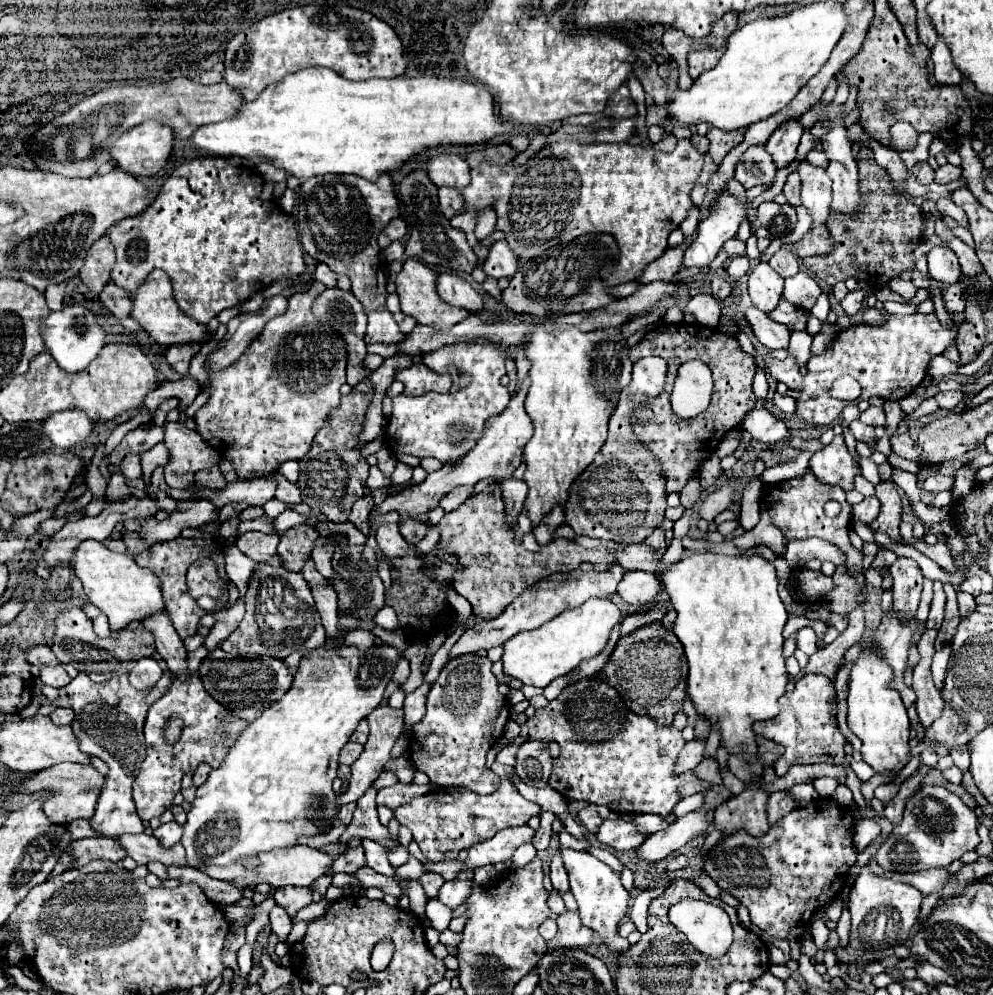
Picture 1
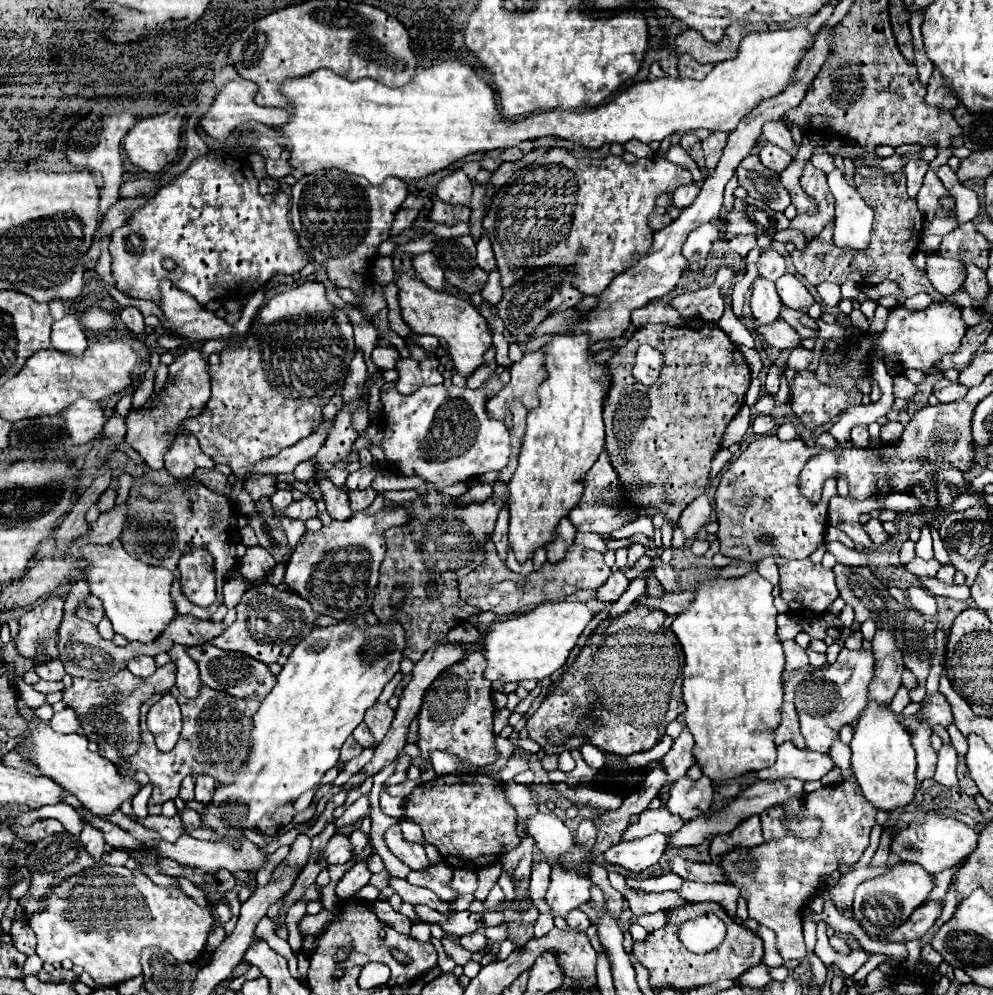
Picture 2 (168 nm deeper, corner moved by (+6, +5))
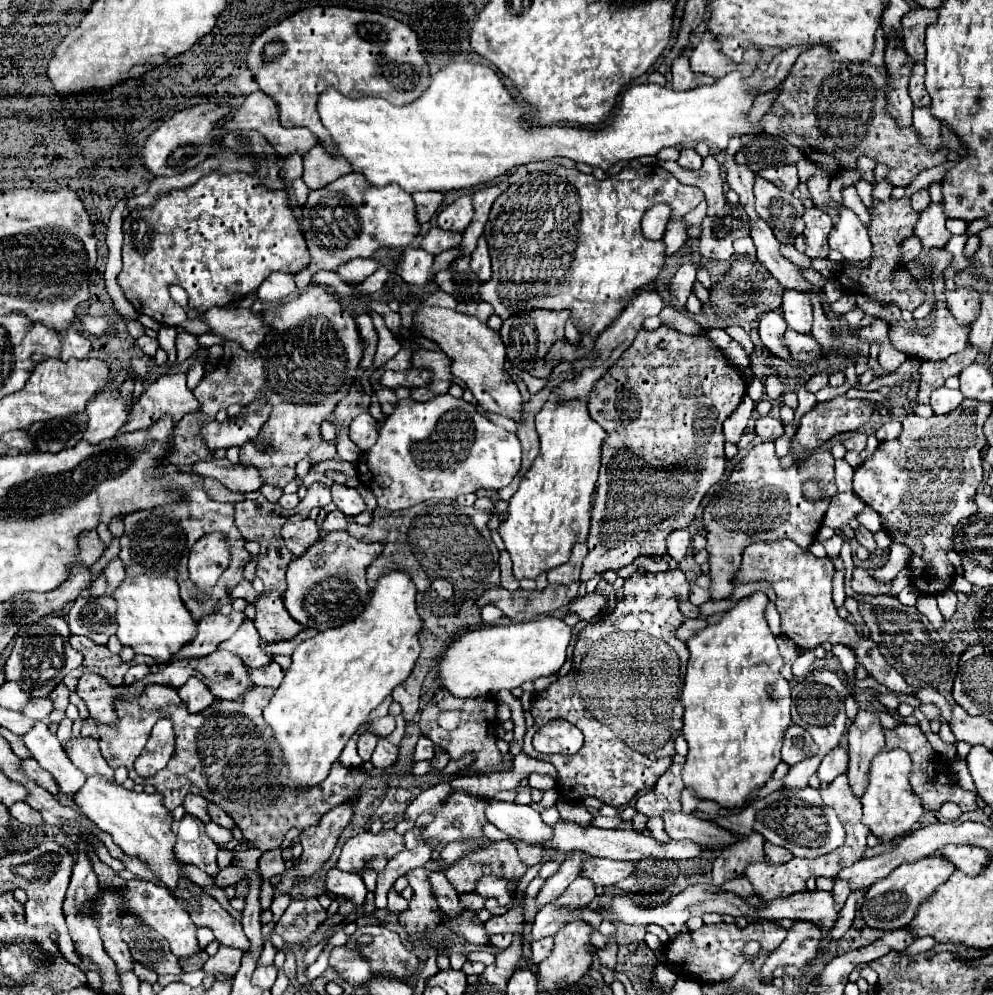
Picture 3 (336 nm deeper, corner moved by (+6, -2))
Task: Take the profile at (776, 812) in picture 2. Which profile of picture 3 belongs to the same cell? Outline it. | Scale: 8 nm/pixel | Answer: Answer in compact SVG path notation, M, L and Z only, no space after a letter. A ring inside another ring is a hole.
M765 842L765 856L769 862L785 862L785 860L791 860L793 854L783 848L783 846L775 846L771 842Z

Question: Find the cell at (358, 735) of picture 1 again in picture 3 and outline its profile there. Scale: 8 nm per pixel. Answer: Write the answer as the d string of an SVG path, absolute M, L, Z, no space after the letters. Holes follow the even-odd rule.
M379 738L375 752L371 756L371 762L375 768L387 768L389 764L395 764L397 760L397 746L393 746L387 738Z

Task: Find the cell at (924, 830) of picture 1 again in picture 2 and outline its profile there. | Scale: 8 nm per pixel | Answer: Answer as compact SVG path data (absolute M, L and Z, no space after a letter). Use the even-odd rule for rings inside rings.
M939 811L927 813L925 823L913 823L907 829L901 829L891 843L891 853L899 855L901 861L917 863L929 873L939 873L963 863L973 853L973 849L977 849L977 833L957 819L943 817Z

